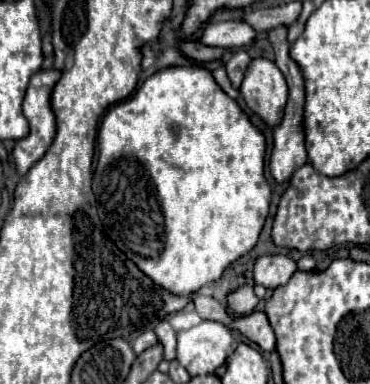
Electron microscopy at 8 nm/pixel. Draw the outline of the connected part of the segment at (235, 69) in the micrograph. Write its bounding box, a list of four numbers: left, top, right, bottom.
[225,50,251,88]

